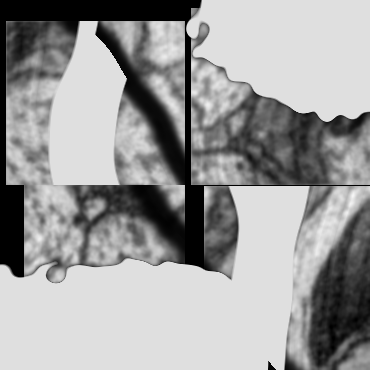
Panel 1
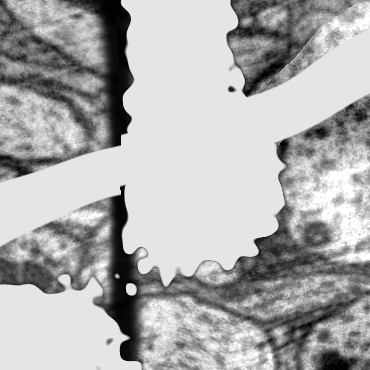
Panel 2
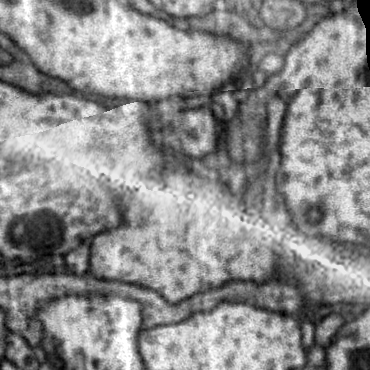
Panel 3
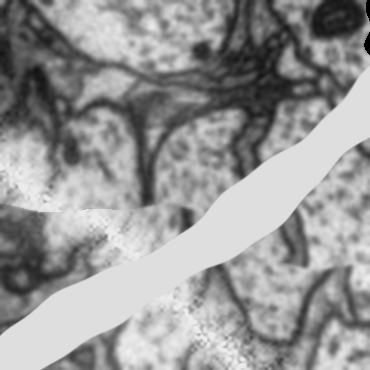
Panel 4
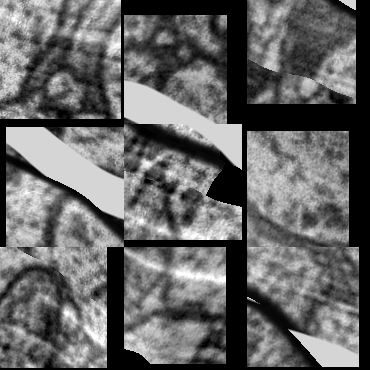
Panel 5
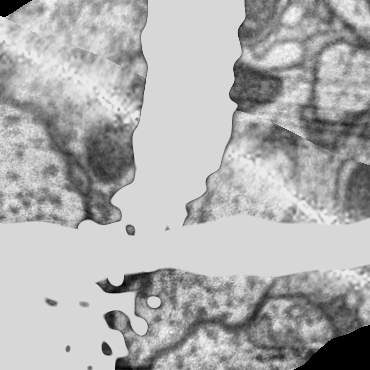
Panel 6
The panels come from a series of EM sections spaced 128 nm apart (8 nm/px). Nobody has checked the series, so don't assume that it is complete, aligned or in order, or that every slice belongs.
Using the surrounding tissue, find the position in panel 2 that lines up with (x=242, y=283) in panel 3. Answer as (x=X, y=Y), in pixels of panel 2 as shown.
(x=205, y=289)

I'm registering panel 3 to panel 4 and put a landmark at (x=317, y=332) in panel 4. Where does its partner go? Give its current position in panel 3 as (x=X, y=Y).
(x=112, y=300)

